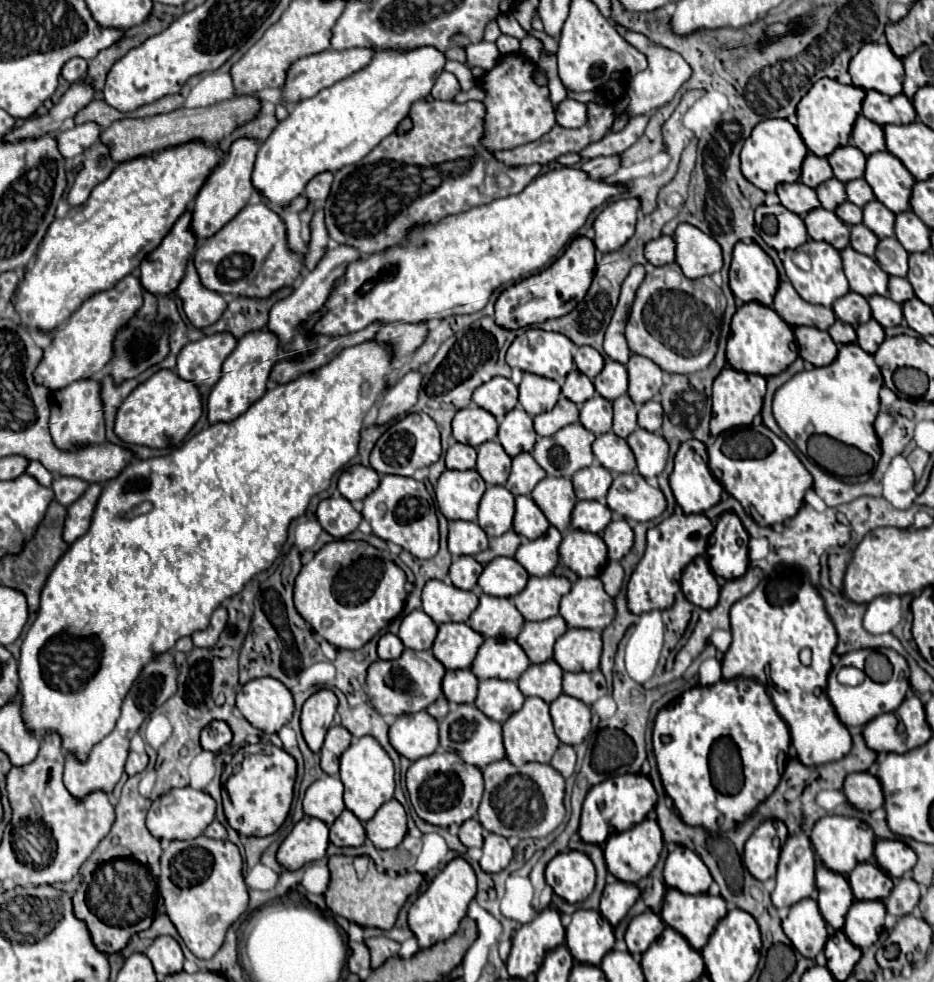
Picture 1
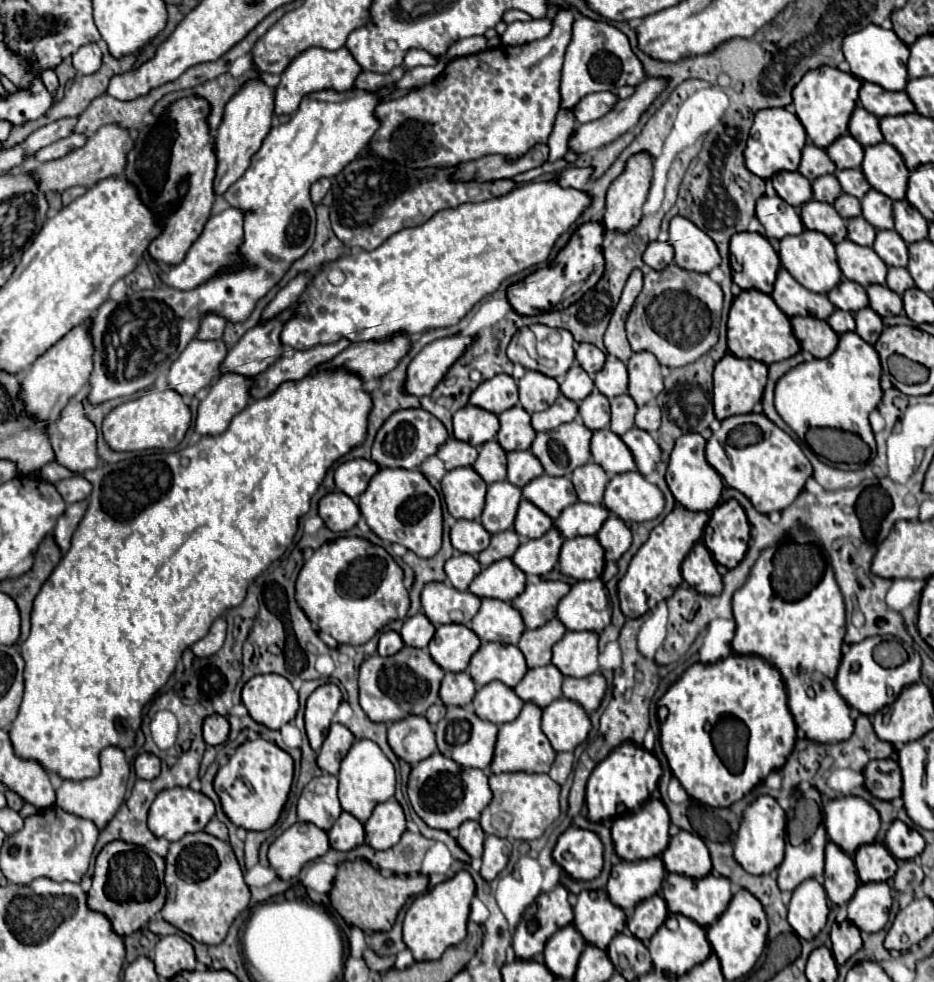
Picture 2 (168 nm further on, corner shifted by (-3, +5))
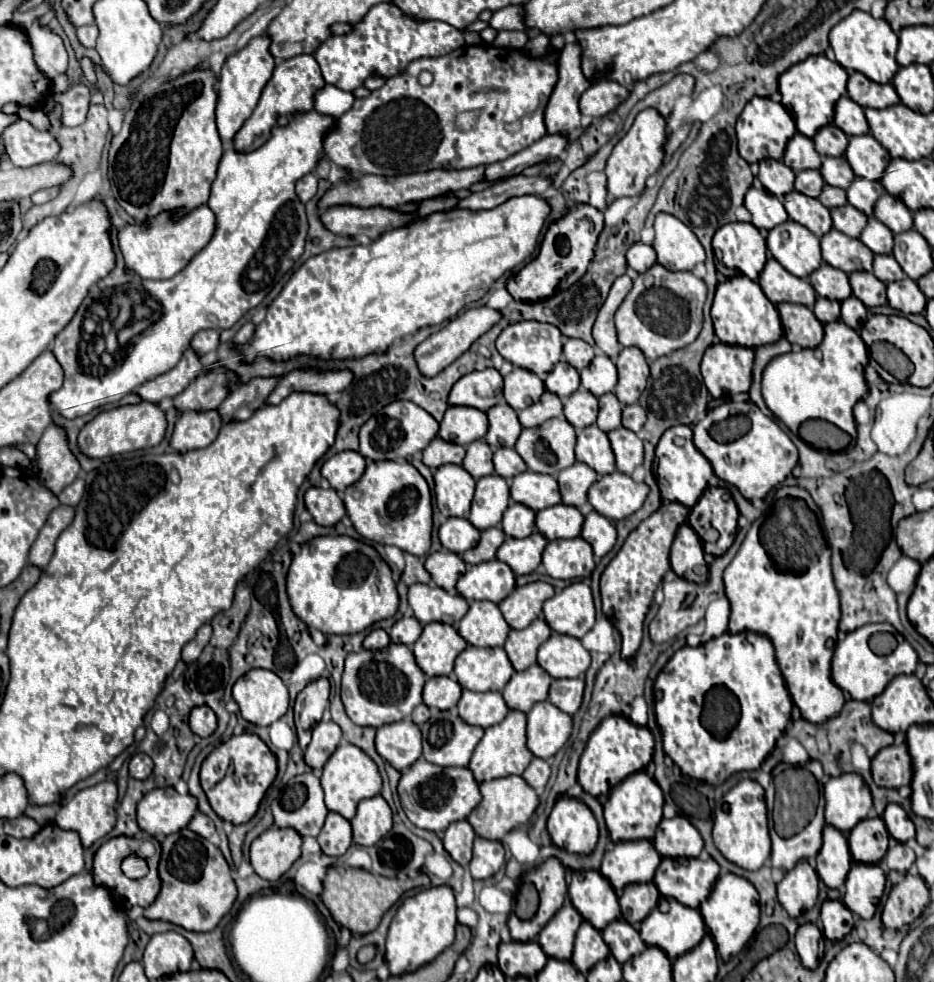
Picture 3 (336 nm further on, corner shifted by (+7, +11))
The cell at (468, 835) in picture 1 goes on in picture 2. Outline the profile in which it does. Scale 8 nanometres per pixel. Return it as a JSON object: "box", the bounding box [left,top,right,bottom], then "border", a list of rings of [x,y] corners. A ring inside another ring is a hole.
{"box":[457,821,485,859],"border":[[[465,821],[459,831],[457,831],[457,843],[459,847],[471,857],[477,859],[483,855],[483,841],[485,841],[485,833],[481,829],[481,825],[477,821]]]}

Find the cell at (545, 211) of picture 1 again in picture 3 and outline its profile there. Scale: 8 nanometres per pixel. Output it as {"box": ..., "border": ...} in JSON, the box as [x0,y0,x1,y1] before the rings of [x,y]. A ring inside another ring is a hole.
{"box":[243,195,551,361],"border":[[[523,195],[523,197],[511,197],[511,201],[505,201],[503,205],[497,205],[495,209],[483,209],[483,211],[471,211],[471,209],[451,209],[451,211],[443,211],[443,213],[431,213],[427,219],[419,219],[419,221],[413,221],[405,227],[399,227],[399,229],[393,229],[389,233],[383,233],[377,241],[369,243],[369,245],[353,245],[353,247],[335,247],[335,249],[329,249],[329,251],[323,251],[319,255],[313,255],[309,257],[293,275],[291,279],[287,281],[287,285],[283,287],[283,291],[277,295],[277,299],[269,305],[269,311],[267,311],[267,317],[265,321],[261,321],[255,329],[255,335],[253,335],[253,341],[247,345],[247,349],[243,351],[243,357],[245,361],[253,361],[257,355],[267,355],[271,359],[277,359],[277,361],[283,361],[283,359],[289,359],[293,355],[315,355],[315,357],[321,357],[321,359],[329,359],[329,357],[335,357],[335,359],[349,359],[351,355],[357,355],[357,357],[363,357],[367,353],[375,353],[375,351],[385,351],[393,341],[405,337],[405,335],[411,335],[415,331],[419,331],[421,327],[429,327],[429,325],[439,325],[451,317],[455,317],[465,305],[473,303],[473,301],[479,301],[487,289],[509,269],[513,269],[515,265],[519,265],[521,261],[525,261],[533,251],[535,251],[535,245],[537,245],[537,237],[547,221],[551,213],[551,205],[547,205],[547,199],[543,197],[535,197],[535,195]]]}

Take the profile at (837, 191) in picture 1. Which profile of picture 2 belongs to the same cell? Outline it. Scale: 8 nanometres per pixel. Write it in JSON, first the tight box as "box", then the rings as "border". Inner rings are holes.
{"box":[813,175,841,203],"border":[[[823,175],[813,181],[813,199],[833,203],[841,195],[841,185],[835,175]]]}

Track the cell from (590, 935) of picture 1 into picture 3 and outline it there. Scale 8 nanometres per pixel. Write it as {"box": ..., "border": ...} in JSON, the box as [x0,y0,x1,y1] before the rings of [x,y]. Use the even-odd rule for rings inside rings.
{"box":[569,871,621,931],"border":[[[575,871],[569,885],[569,899],[583,921],[599,931],[621,917],[617,895],[599,871]]]}

